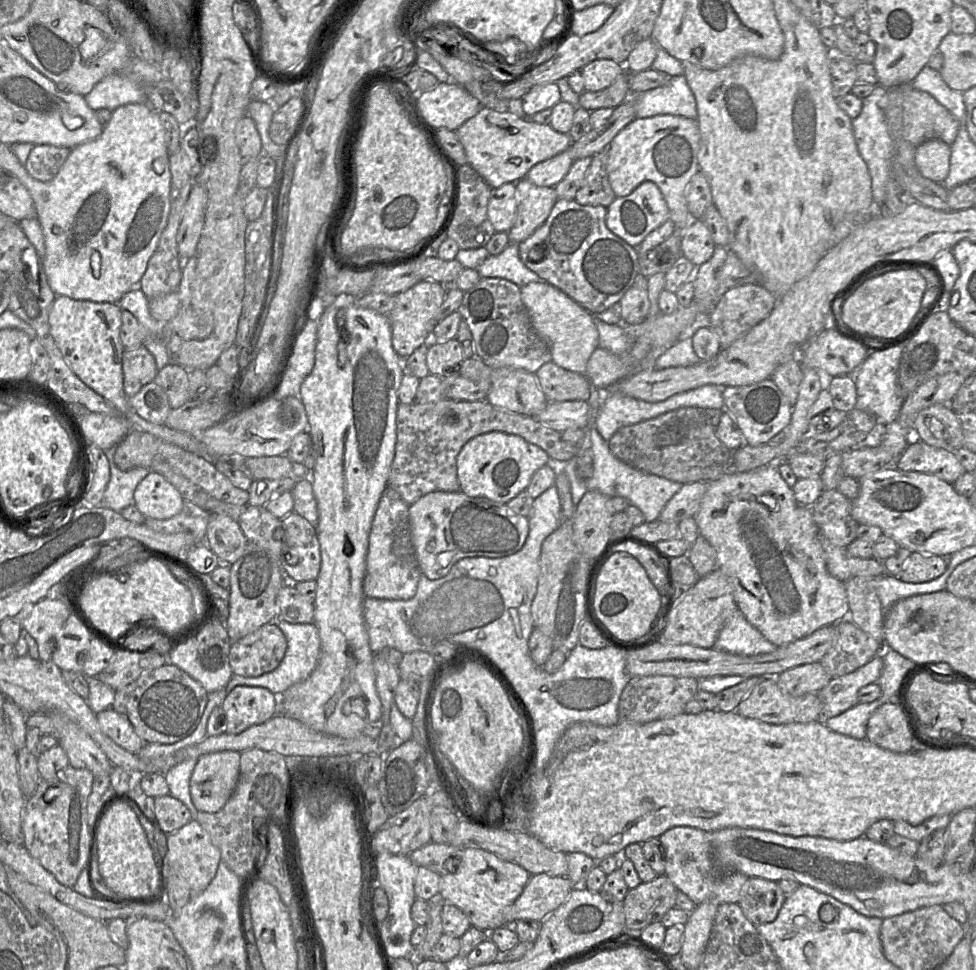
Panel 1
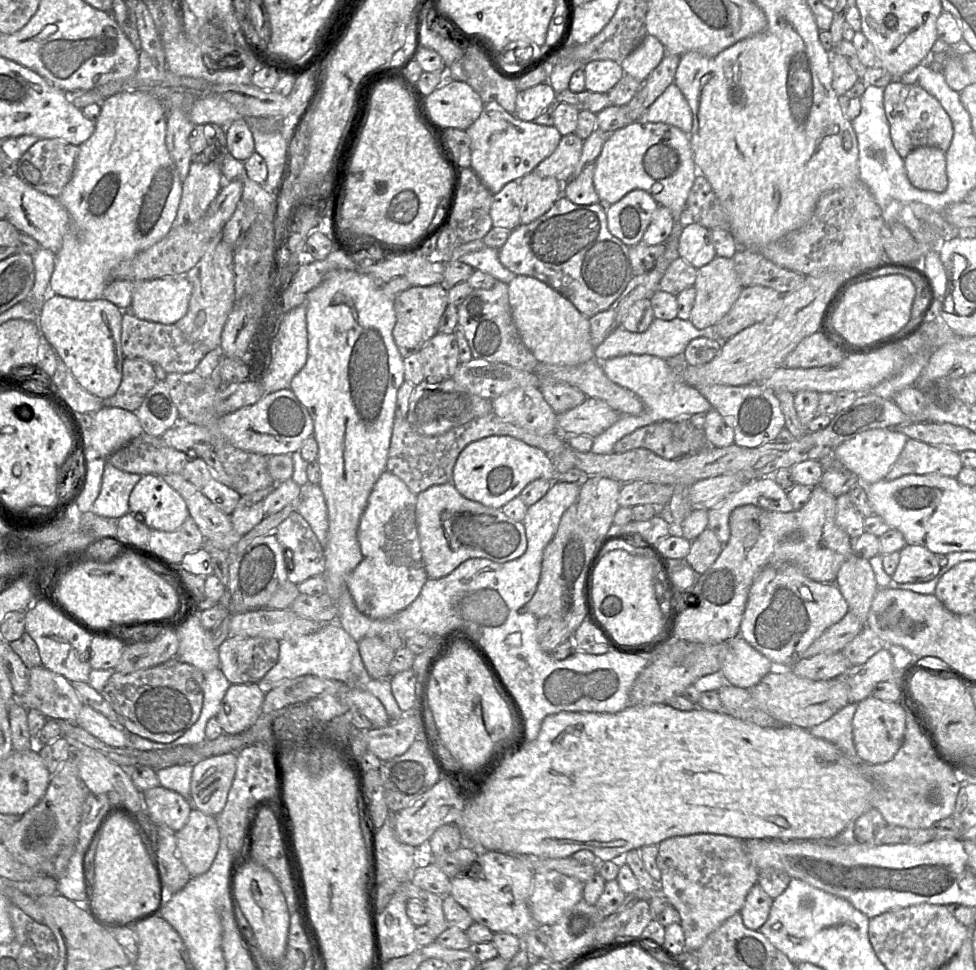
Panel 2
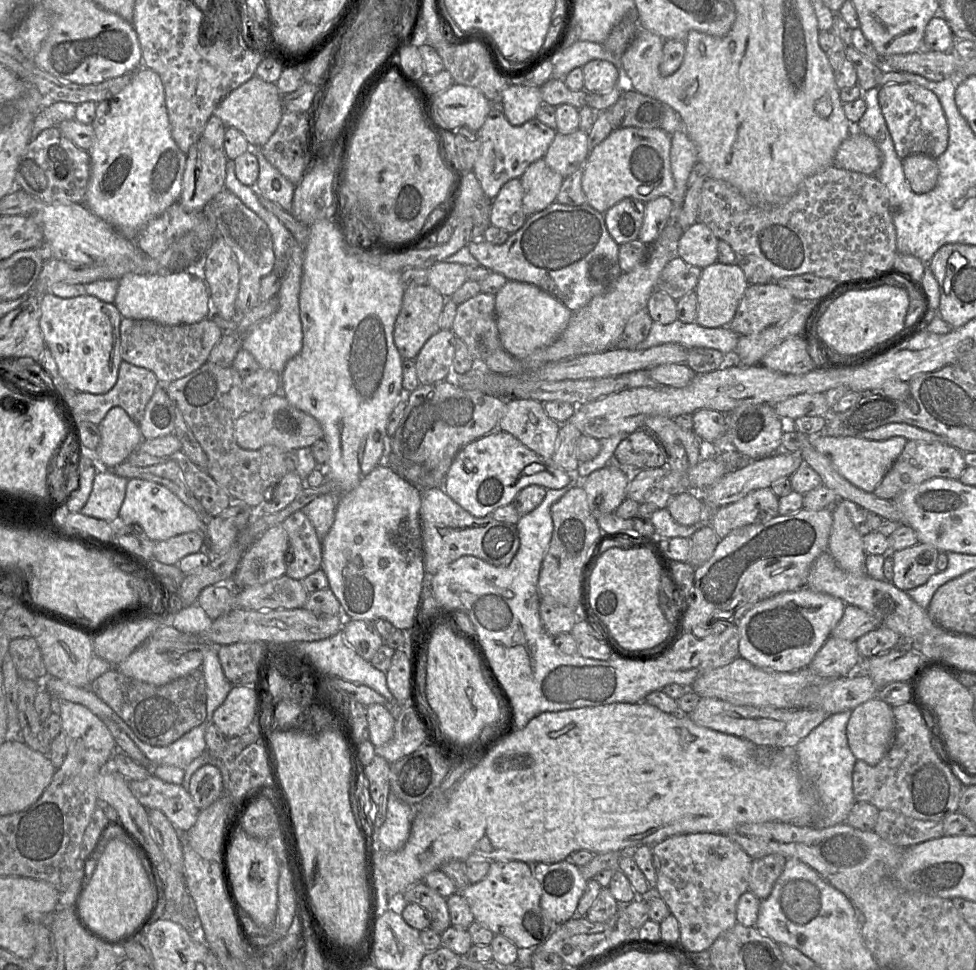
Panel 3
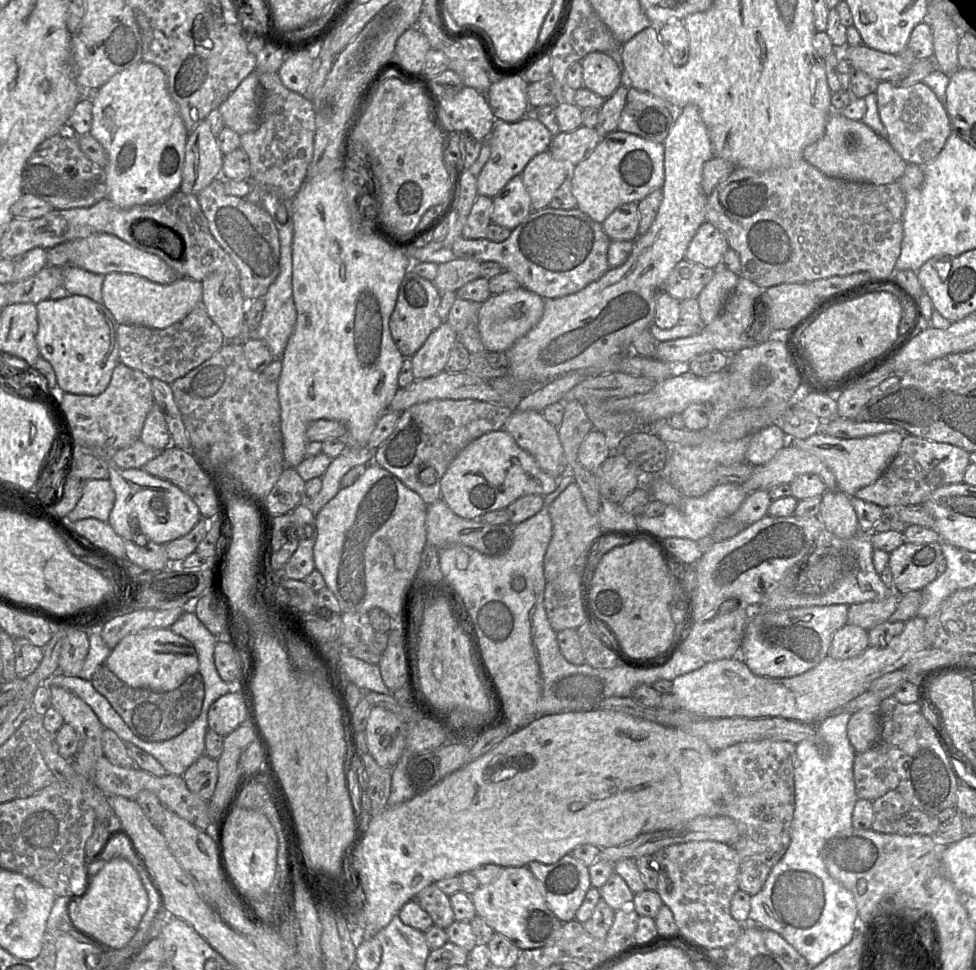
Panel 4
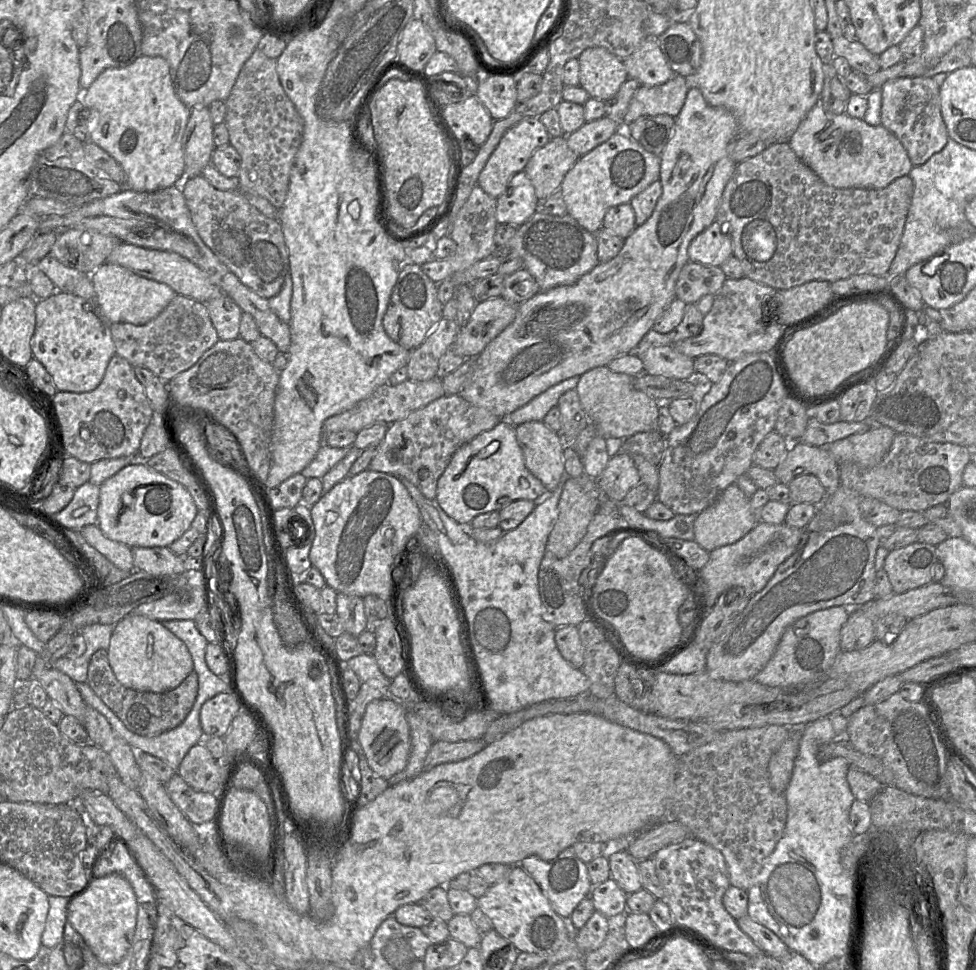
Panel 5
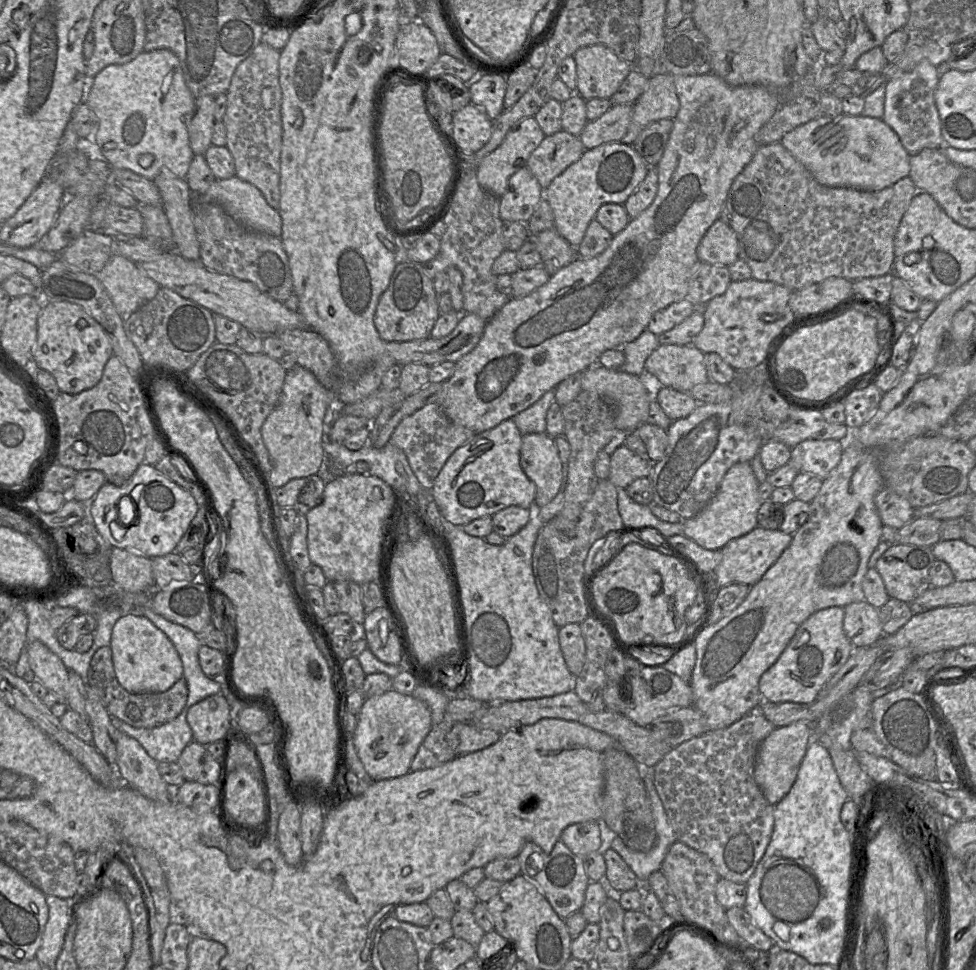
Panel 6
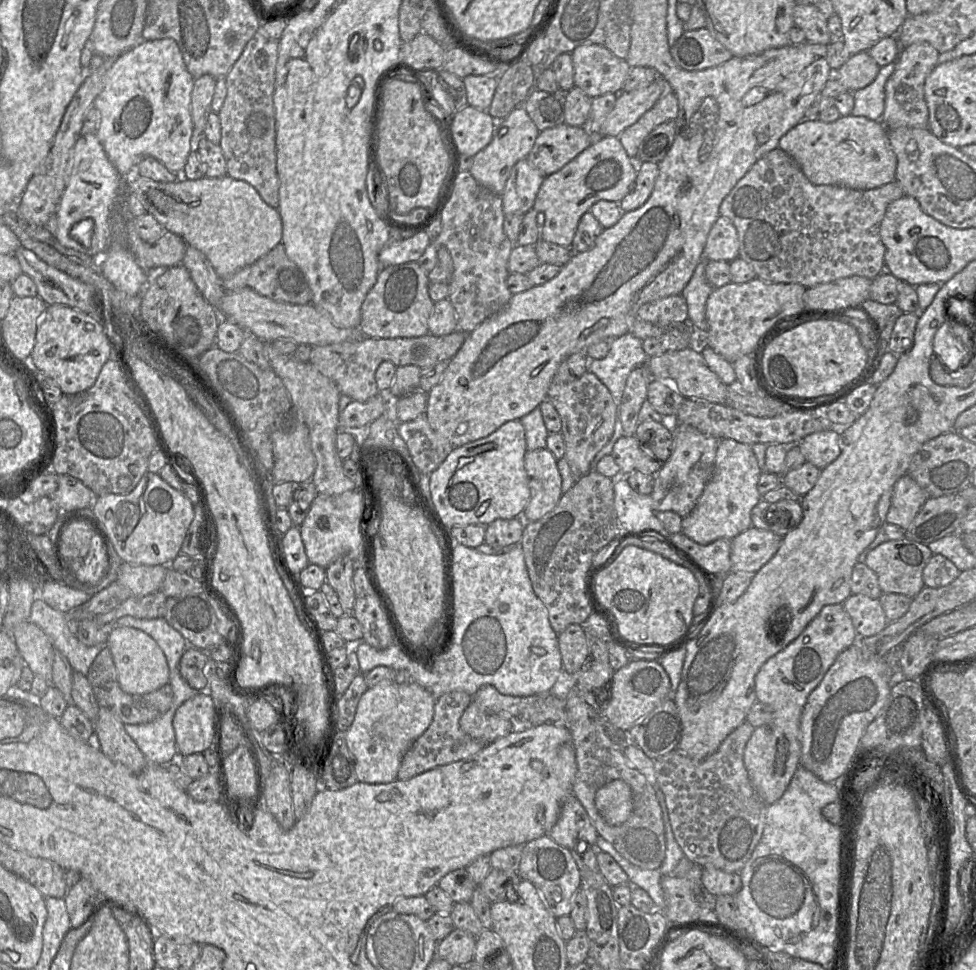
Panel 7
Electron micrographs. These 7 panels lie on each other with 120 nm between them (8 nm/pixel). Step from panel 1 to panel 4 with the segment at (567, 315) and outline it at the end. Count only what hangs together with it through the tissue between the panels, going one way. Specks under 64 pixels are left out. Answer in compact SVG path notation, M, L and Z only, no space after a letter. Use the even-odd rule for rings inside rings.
M522 286L490 295L480 305L477 327L486 350L506 352L518 339L527 334L542 318L544 298Z

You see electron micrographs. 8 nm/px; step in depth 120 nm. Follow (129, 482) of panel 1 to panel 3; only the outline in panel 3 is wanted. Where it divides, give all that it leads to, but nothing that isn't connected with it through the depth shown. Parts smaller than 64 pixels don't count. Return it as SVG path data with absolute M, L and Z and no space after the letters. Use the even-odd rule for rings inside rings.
M107 470L99 471L94 478L91 494L80 513L112 522L119 515L128 480Z

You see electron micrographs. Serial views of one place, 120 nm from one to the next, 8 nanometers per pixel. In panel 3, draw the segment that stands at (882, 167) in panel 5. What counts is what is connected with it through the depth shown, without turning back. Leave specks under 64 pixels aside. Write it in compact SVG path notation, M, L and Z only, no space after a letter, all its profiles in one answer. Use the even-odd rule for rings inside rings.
M854 130L839 146L834 165L853 172L875 175L882 164L882 154L875 142Z

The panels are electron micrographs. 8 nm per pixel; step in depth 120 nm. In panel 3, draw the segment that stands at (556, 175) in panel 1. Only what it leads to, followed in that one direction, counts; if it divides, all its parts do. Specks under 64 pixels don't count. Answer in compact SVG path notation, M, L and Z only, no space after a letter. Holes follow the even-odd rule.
M577 129L570 134L556 133L543 159L551 169L566 178L583 168L589 152L588 133Z

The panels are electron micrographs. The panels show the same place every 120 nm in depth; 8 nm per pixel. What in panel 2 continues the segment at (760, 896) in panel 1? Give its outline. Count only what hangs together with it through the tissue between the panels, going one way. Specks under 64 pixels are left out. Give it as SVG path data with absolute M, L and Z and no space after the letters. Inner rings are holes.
M756 883L748 892L740 911L744 925L751 930L759 930L767 921L774 899Z

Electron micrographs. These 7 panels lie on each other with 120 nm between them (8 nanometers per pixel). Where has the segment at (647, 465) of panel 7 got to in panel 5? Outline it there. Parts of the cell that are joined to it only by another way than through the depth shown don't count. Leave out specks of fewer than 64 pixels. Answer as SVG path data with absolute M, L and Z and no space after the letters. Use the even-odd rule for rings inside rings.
M623 450L610 457L597 480L604 494L617 503L622 503L629 490L641 482L632 456Z

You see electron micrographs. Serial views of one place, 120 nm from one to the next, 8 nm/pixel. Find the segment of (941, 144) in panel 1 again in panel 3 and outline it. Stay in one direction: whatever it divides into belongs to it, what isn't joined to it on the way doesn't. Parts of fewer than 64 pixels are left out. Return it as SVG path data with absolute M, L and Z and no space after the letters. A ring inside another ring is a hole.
M912 154L902 160L907 182L916 194L924 194L935 188L939 176L935 158L925 154Z

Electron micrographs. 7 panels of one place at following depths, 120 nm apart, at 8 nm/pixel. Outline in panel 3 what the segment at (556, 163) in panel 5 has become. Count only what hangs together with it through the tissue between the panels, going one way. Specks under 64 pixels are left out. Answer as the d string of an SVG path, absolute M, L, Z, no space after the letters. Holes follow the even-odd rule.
M544 159L530 164L519 179L523 188L523 211L527 217L556 202L564 181L564 177L551 169Z

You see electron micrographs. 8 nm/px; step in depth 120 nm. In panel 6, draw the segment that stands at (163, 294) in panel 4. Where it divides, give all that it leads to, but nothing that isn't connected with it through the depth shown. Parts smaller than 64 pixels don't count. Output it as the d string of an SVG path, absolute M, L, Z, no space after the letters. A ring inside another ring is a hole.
M123 256L111 257L95 276L123 318L152 300L162 287L147 276L137 263Z

